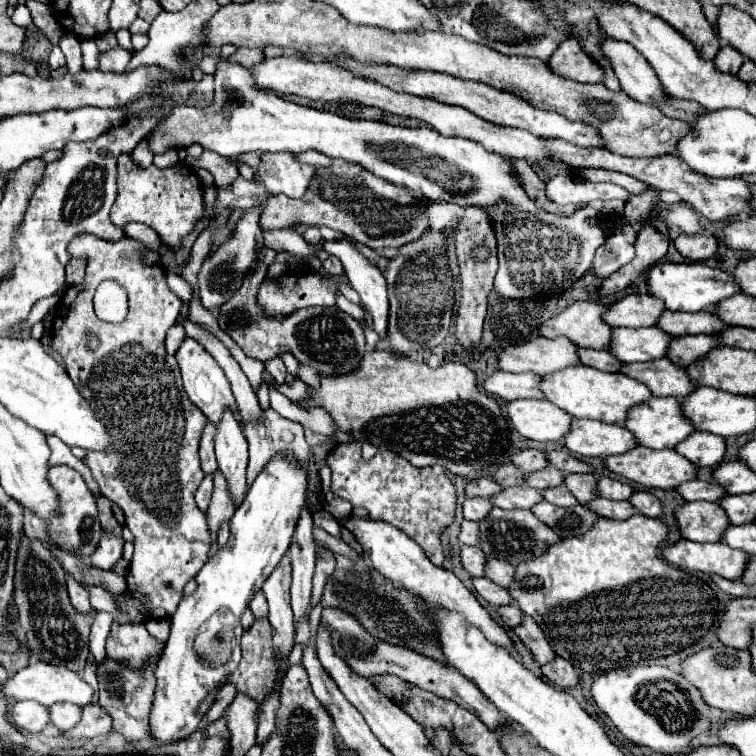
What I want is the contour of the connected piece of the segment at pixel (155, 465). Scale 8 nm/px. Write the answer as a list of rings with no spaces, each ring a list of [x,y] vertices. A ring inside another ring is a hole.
[[[81,234],[69,244],[69,254],[73,258],[87,258],[87,270],[83,282],[69,286],[55,306],[51,350],[61,354],[63,358],[73,358],[77,362],[79,386],[85,392],[89,406],[93,406],[97,418],[101,418],[101,422],[109,426],[109,436],[113,438],[113,446],[117,446],[117,450],[109,450],[109,454],[87,452],[83,462],[85,466],[89,466],[101,494],[125,510],[125,524],[135,536],[135,554],[127,574],[128,589],[144,604],[153,618],[165,618],[173,616],[177,602],[181,602],[185,584],[207,562],[211,544],[205,512],[201,512],[195,504],[195,492],[205,476],[197,450],[207,418],[189,402],[189,398],[185,398],[177,360],[175,356],[169,356],[165,352],[165,334],[173,324],[177,324],[181,300],[167,288],[165,270],[161,266],[145,266],[139,262],[137,254],[141,254],[143,250],[145,246],[131,238],[107,242],[91,234]],[[103,280],[115,280],[127,292],[129,314],[119,324],[111,324],[95,316],[93,294]],[[91,338],[97,338],[99,342],[95,350],[89,348]]]

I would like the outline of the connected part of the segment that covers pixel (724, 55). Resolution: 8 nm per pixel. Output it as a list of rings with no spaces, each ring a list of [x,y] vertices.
[[[723,46],[719,50],[719,54],[715,56],[715,66],[721,70],[721,72],[729,72],[729,74],[737,74],[741,64],[743,64],[743,56],[733,50],[733,46]]]

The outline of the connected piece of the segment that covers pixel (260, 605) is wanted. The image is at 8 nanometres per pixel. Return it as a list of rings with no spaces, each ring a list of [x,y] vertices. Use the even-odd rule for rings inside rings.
[[[257,592],[249,604],[249,608],[253,610],[255,618],[261,618],[261,616],[267,616],[267,600],[263,596],[263,592]]]

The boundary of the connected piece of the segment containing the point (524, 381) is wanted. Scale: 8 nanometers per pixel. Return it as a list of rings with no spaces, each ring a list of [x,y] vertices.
[[[499,370],[491,378],[485,380],[487,394],[493,394],[497,398],[503,398],[507,402],[511,400],[525,400],[525,398],[545,398],[541,394],[541,376],[537,374],[513,374]]]

